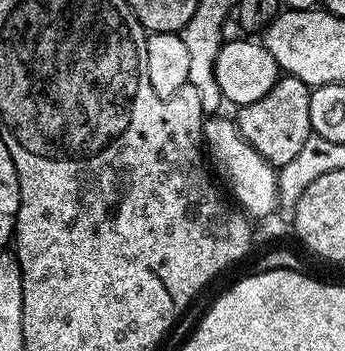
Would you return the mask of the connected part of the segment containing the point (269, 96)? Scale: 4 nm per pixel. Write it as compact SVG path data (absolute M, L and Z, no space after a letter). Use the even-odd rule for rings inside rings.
M282 76L274 88L262 96L262 100L246 104L235 111L234 121L240 135L254 147L258 156L262 156L274 168L290 164L290 160L298 156L302 144L306 144L308 137L313 134L310 124L311 95L312 90L302 80Z

